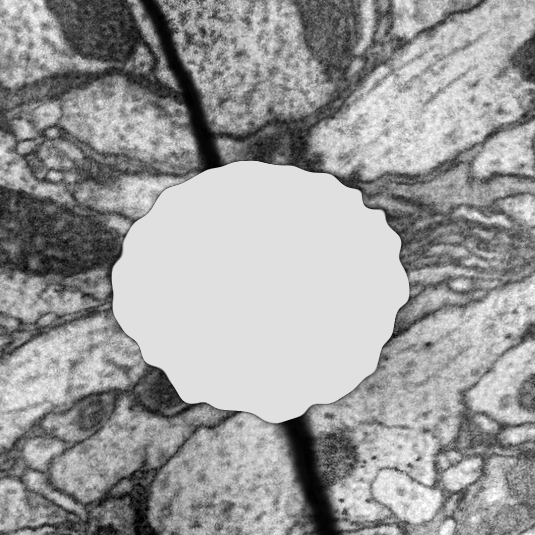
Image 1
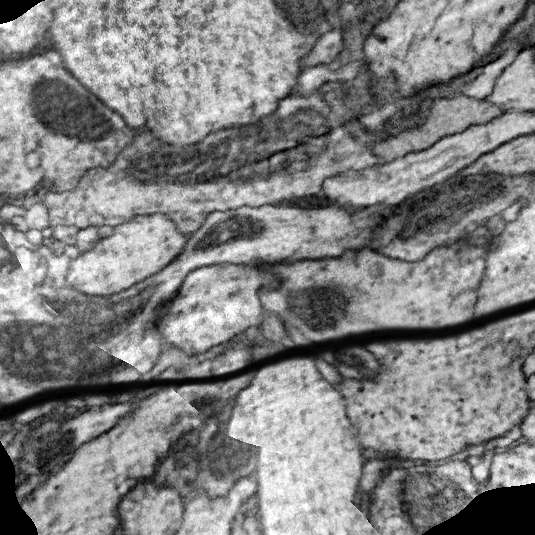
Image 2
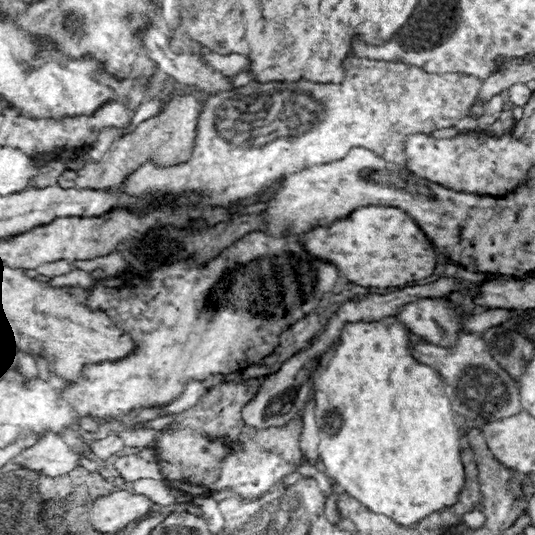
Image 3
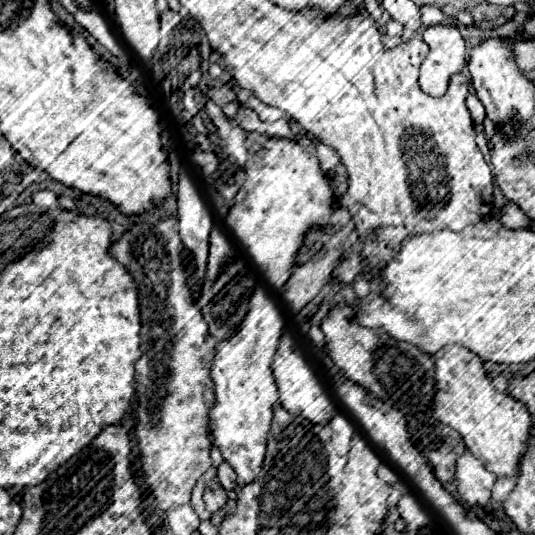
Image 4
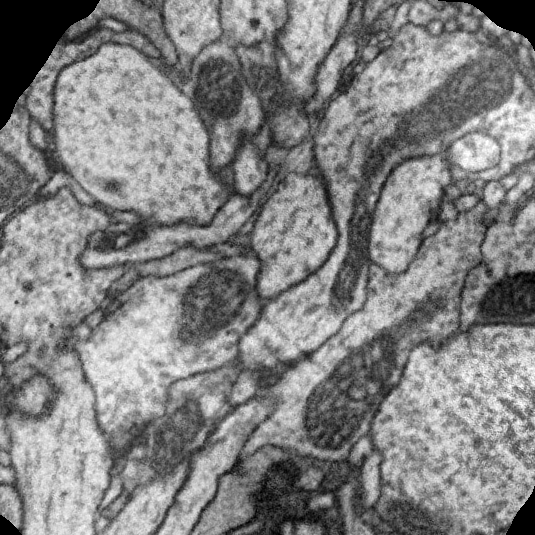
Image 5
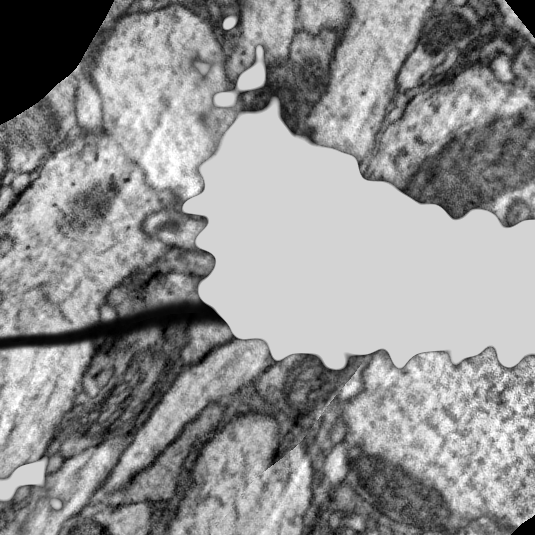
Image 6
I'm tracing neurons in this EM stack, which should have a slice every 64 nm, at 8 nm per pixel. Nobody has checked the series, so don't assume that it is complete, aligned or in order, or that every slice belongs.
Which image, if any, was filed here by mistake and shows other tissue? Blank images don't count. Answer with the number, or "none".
none

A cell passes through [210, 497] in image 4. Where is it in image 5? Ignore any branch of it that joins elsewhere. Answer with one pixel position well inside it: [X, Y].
[465, 202]

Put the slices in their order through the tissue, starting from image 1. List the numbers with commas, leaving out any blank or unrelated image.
1, 4, 6, 2, 5, 3

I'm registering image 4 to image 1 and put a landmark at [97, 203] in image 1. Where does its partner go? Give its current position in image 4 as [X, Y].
[256, 452]

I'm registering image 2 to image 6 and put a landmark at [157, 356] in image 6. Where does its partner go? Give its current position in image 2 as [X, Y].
[424, 222]

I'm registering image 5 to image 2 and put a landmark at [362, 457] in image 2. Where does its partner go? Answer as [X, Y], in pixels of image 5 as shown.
[66, 169]

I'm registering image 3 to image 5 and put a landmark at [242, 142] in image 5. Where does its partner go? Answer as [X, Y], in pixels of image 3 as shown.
[437, 334]

